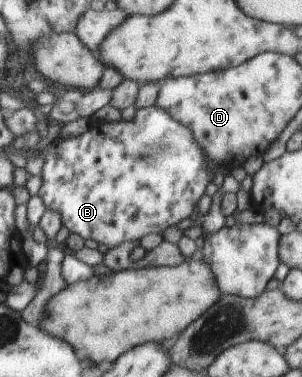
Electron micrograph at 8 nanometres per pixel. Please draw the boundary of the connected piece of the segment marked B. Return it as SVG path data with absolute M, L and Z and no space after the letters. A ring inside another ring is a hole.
M156 106L137 109L130 121L93 123L82 135L53 142L42 155L42 185L38 195L45 208L60 213L62 225L72 234L81 235L85 240L94 239L111 248L149 233L162 236L168 227L190 217L215 175L208 167L208 155L196 145L190 129L184 129L183 124Z

